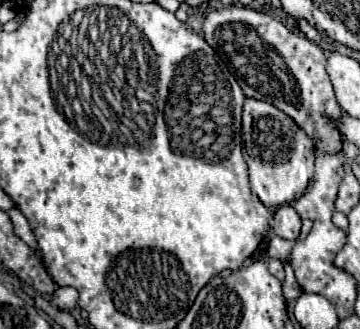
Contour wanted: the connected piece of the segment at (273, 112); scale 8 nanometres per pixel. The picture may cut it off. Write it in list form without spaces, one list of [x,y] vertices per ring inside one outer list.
[[[246,98],[242,138],[244,158],[250,170],[250,188],[264,206],[276,208],[290,204],[304,194],[314,174],[314,142],[288,114],[268,102]]]

